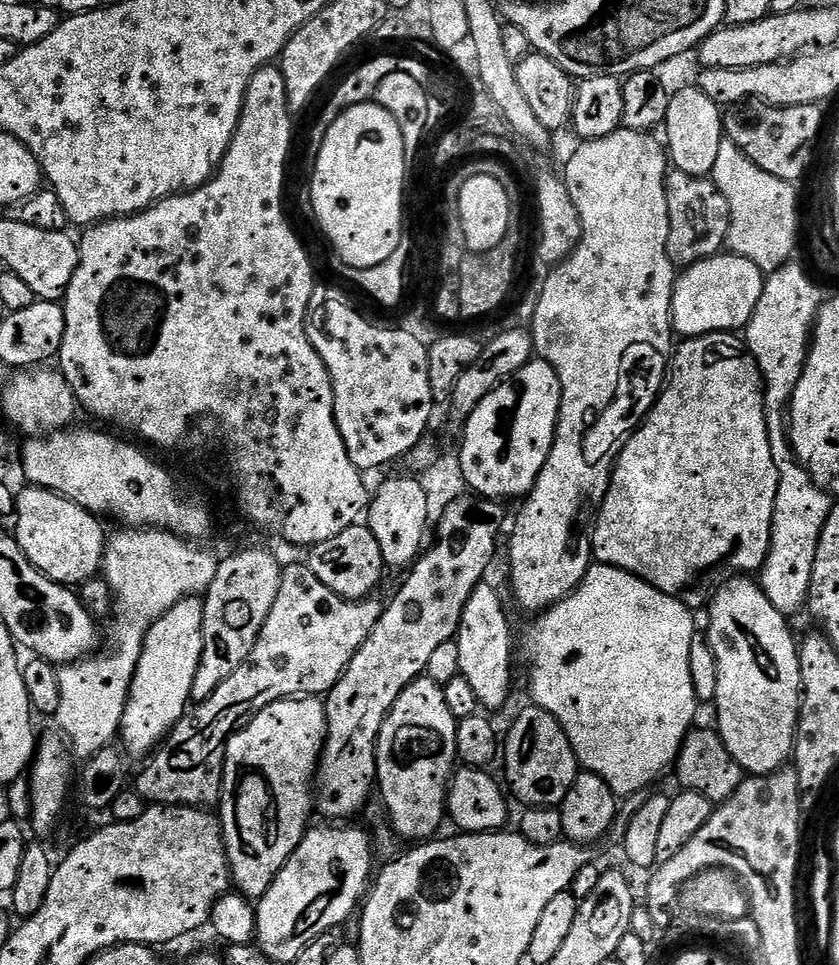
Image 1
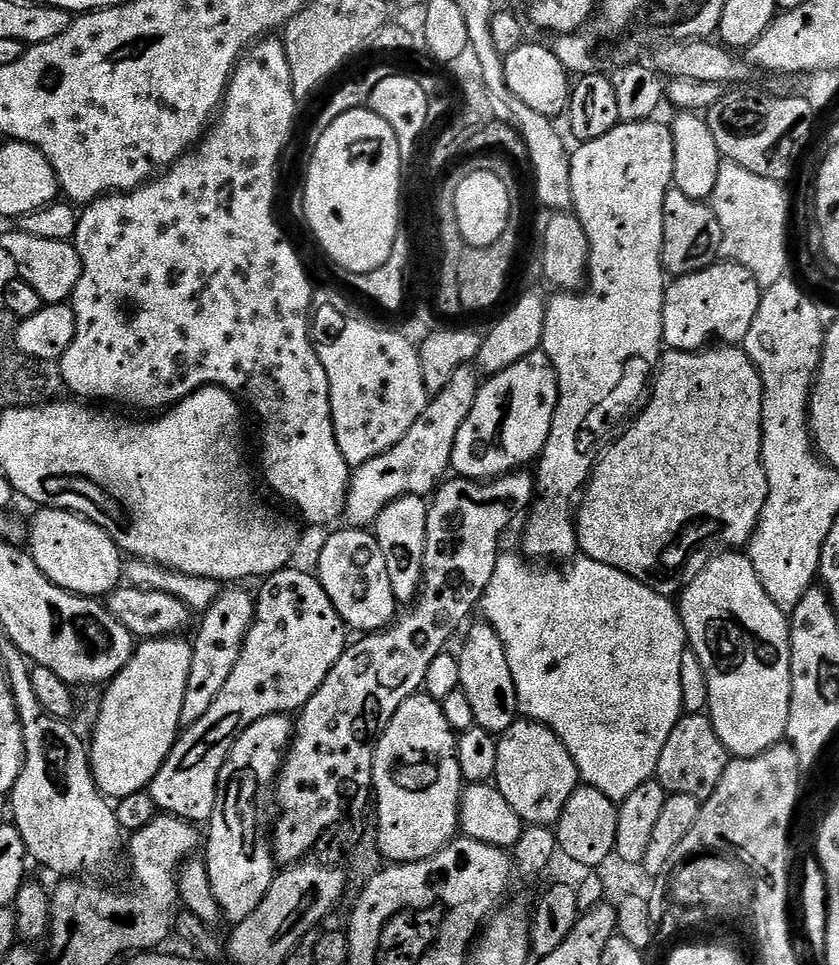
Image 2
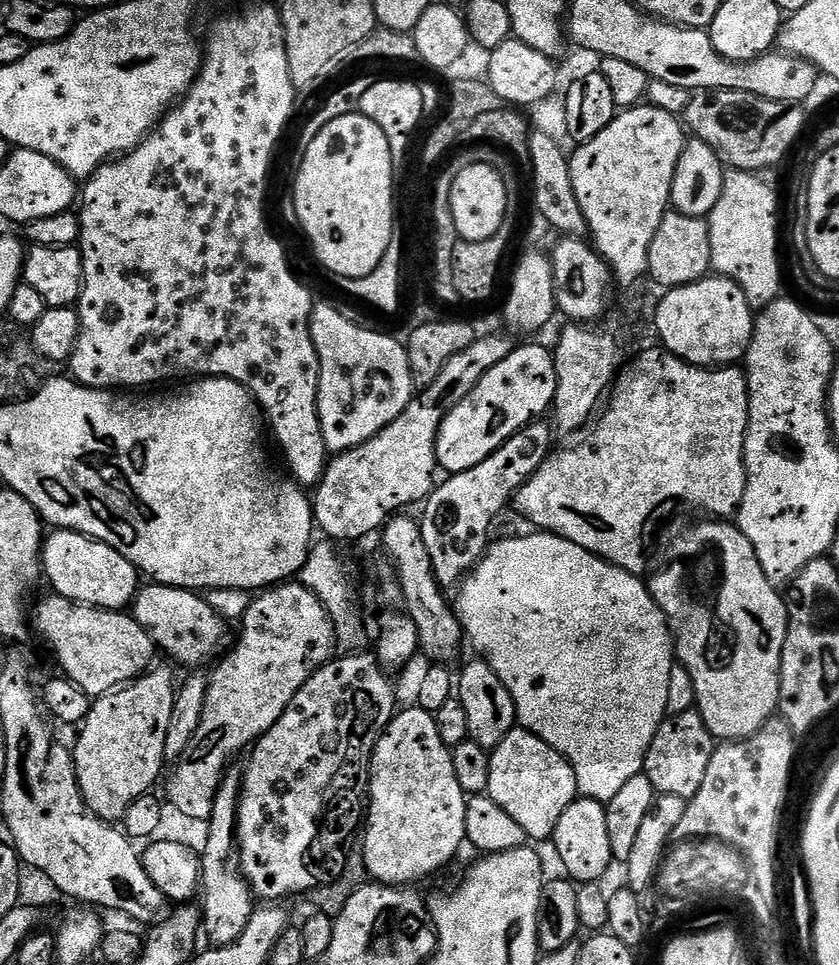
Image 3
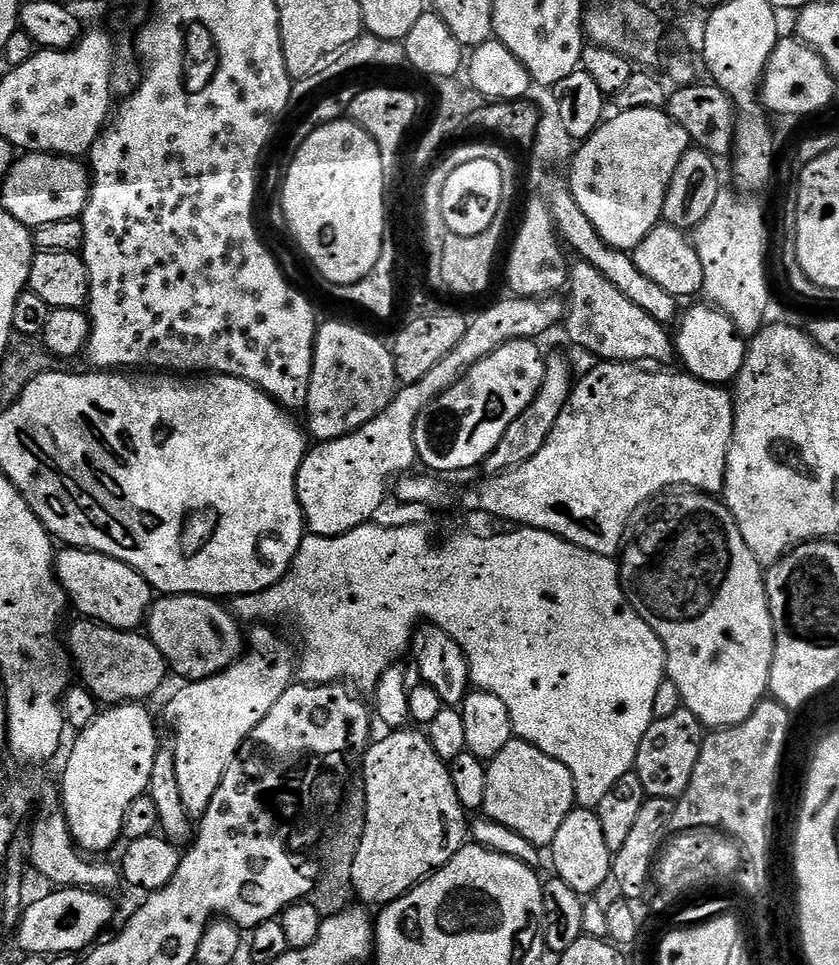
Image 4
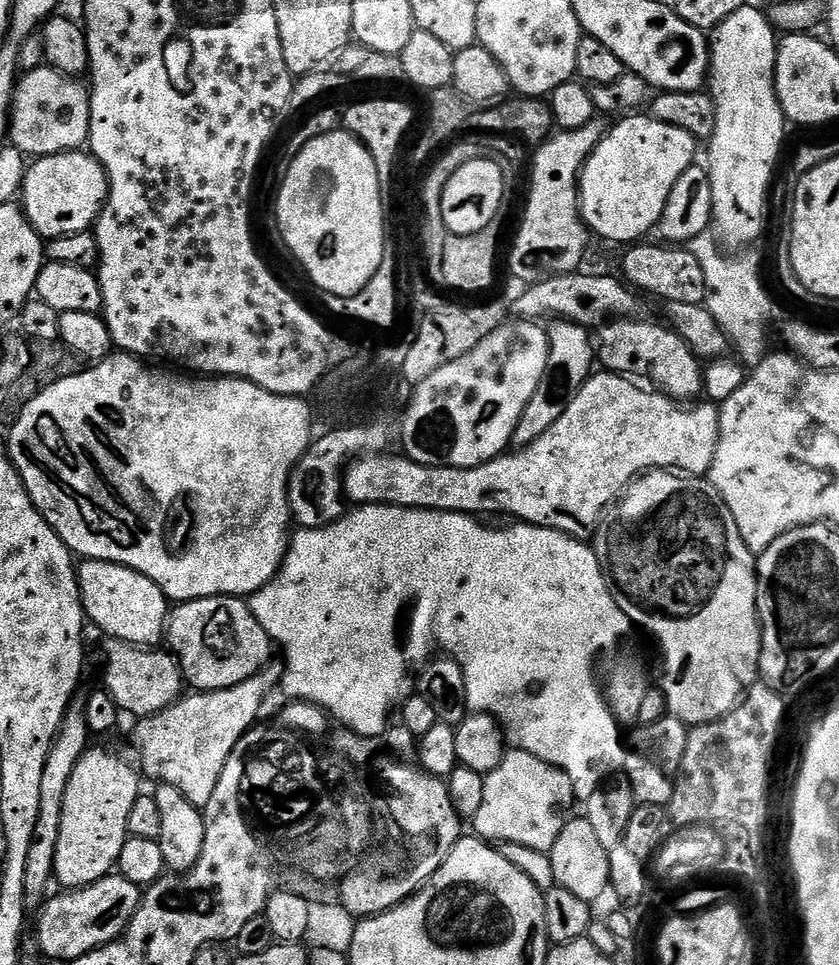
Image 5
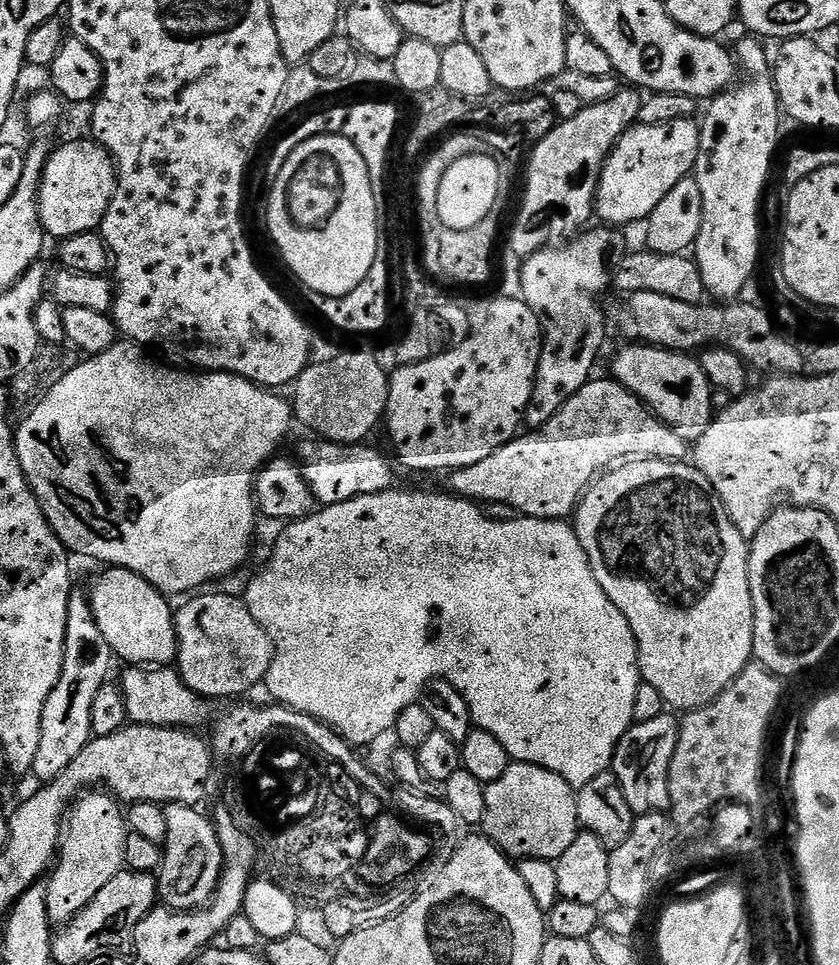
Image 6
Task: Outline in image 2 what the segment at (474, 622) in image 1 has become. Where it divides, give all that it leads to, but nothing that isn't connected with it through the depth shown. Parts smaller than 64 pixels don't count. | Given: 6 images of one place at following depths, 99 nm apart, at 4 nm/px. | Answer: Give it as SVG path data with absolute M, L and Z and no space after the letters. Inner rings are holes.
M486 622L473 623L465 631L464 645L458 649L460 665L460 691L466 694L470 707L474 709L476 727L499 737L514 726L518 718L518 694L514 690L514 678L510 674L510 662L506 662L506 650L502 646L502 638Z

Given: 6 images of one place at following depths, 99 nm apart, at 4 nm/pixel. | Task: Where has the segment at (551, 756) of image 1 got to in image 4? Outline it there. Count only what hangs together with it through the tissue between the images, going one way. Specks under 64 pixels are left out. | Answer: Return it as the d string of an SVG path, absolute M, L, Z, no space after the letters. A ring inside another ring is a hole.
M514 738L487 765L486 798L483 815L498 822L514 834L522 834L526 842L537 846L551 845L558 826L566 822L576 804L574 782L570 770L525 740Z

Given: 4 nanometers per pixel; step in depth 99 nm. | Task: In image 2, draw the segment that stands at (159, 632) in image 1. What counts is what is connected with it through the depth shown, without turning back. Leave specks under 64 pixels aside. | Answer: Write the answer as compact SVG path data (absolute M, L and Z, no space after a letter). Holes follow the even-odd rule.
M179 635L159 636L135 645L130 662L103 689L100 713L96 716L96 729L90 740L93 780L104 797L113 801L126 798L126 794L138 794L151 785L152 780L162 770L162 762L176 745L176 738L182 731L182 702L186 695L186 682L190 679L192 645Z

